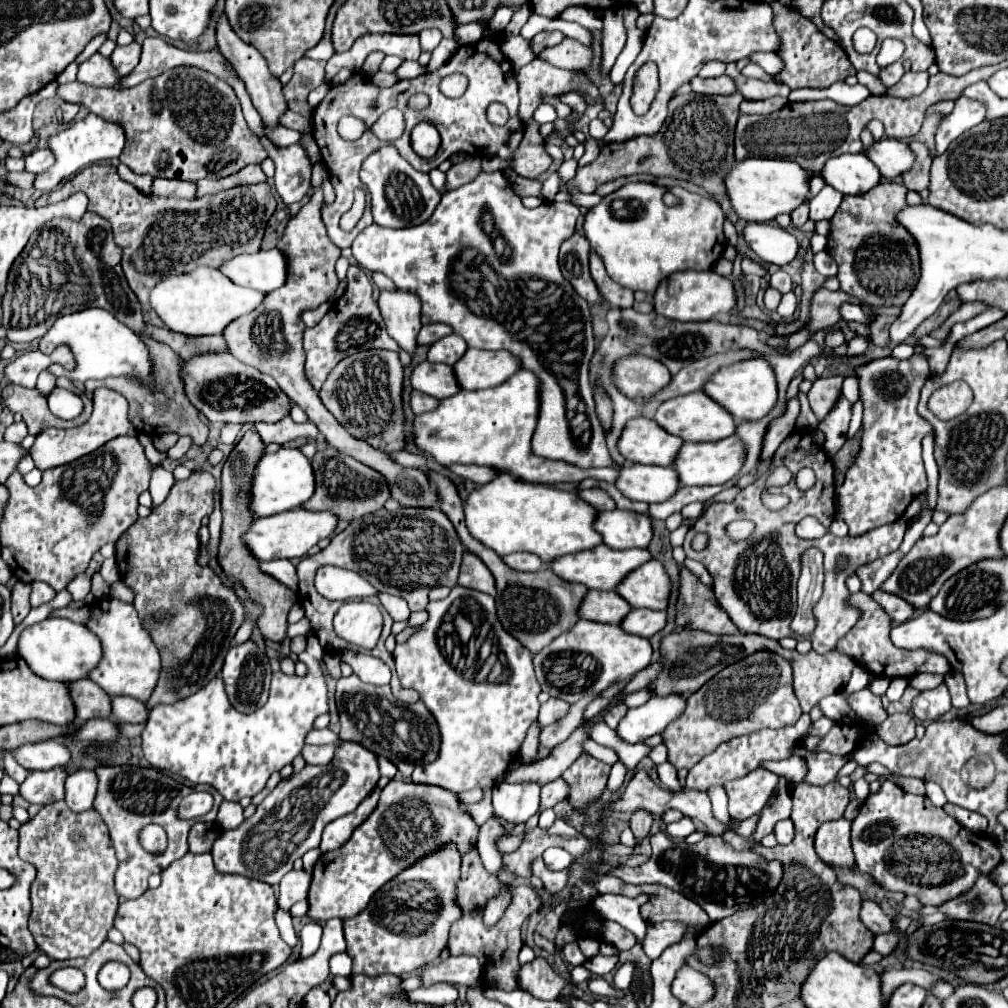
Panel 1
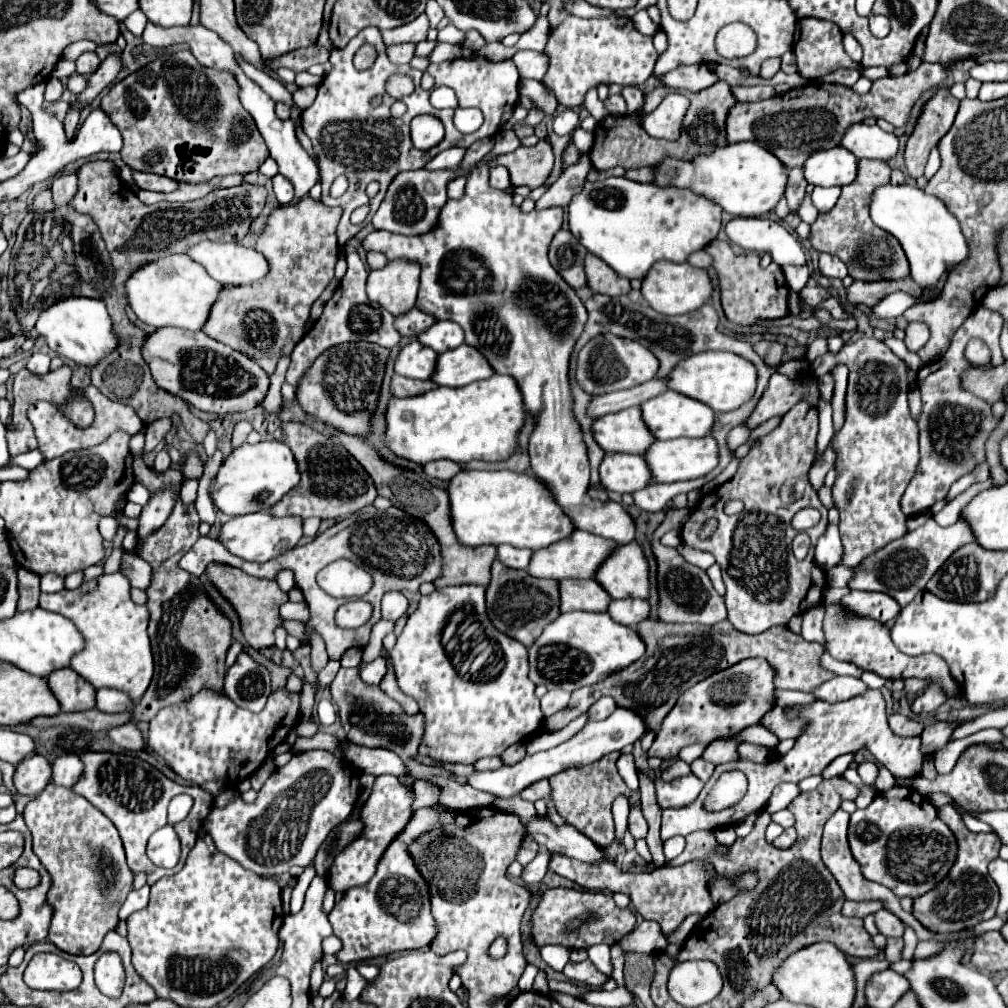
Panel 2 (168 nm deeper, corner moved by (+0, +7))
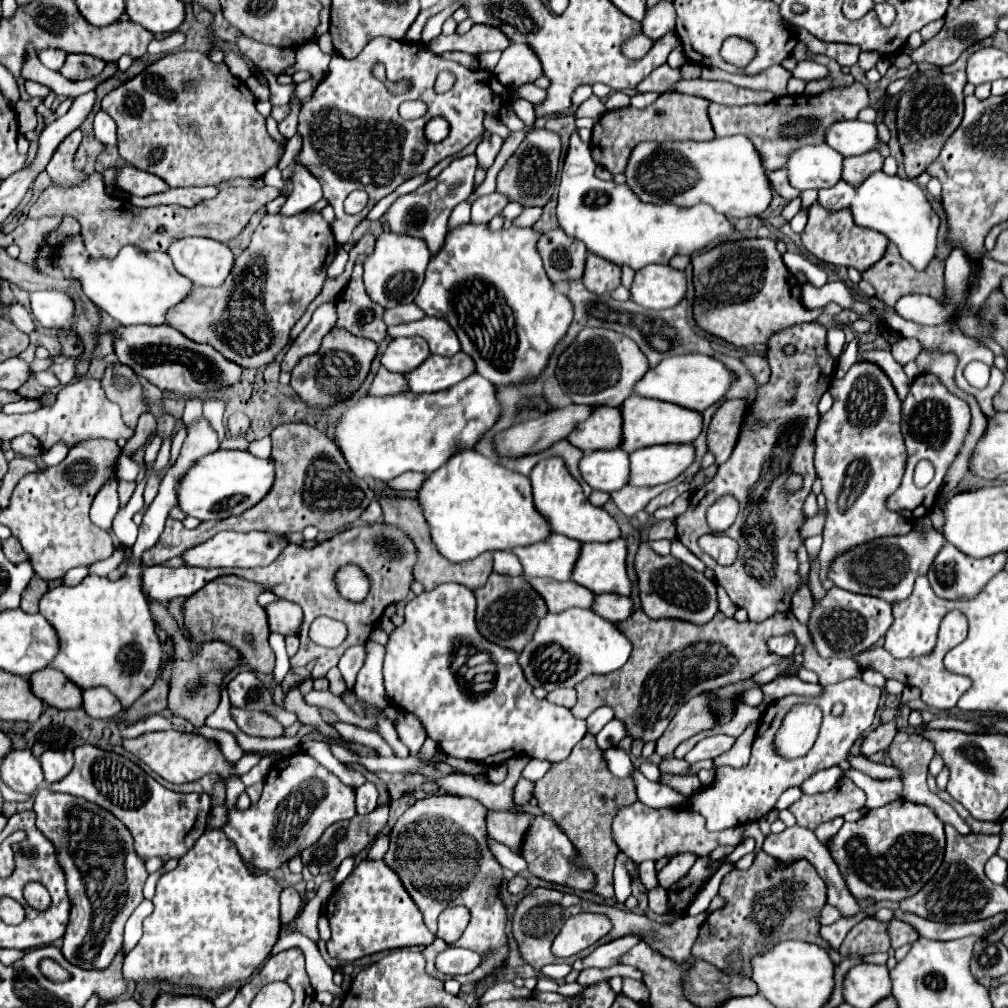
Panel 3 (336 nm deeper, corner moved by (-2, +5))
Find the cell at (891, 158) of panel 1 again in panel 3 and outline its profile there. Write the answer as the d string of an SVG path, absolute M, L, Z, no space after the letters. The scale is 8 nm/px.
M846 120L828 126L828 134L824 134L824 142L842 156L858 156L876 150L876 144L880 140L874 124L860 120Z

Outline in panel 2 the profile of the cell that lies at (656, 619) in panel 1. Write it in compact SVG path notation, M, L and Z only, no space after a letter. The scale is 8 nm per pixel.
M642 598L612 600L608 612L618 624L636 628L638 622L642 622L650 616L650 604L648 604L648 600L642 600Z

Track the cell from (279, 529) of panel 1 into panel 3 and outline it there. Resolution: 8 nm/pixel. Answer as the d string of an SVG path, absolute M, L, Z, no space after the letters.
M218 532L206 542L200 542L188 550L184 550L182 564L184 566L196 566L196 568L256 568L256 566L268 566L276 560L276 556L288 546L288 540L284 536L268 534L268 532Z

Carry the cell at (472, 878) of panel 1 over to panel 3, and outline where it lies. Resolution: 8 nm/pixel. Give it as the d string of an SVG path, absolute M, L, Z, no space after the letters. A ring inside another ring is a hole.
M432 794L414 802L396 820L388 836L390 836L390 846L384 854L384 862L388 864L388 868L392 868L398 874L410 898L416 902L418 910L422 912L424 922L432 934L436 934L436 918L444 908L452 904L464 904L472 912L472 920L468 928L454 944L446 944L444 940L434 938L434 942L422 950L428 974L438 980L456 978L460 984L476 984L488 972L502 966L508 956L508 942L504 932L506 908L498 898L502 868L486 844L486 808L474 798ZM448 946L470 948L482 954L484 958L480 966L470 974L446 976L436 972L434 958L438 952L446 950Z

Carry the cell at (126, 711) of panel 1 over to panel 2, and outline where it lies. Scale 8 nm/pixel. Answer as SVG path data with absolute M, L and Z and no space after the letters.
M100 688L96 690L96 708L100 712L128 712L132 708L132 700L118 690Z

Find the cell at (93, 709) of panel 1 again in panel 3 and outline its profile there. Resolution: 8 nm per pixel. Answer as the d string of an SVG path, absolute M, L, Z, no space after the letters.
M44 668L28 678L32 692L46 704L60 710L78 708L82 704L82 690L72 684L62 672L54 668Z

